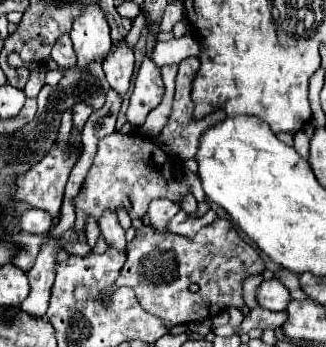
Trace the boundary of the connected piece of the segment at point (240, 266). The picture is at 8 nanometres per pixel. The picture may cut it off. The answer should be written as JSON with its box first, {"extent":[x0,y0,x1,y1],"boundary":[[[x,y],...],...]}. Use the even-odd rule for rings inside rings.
{"extent":[99,219,264,329],"boundary":[[[214,219],[210,225],[200,229],[194,239],[186,239],[186,237],[180,237],[174,233],[156,233],[152,227],[142,227],[140,231],[136,231],[134,241],[128,243],[126,253],[128,253],[128,259],[126,259],[116,283],[110,289],[100,291],[99,300],[106,303],[116,287],[124,287],[124,285],[132,287],[142,309],[160,317],[164,321],[166,329],[172,329],[174,325],[180,325],[180,323],[210,319],[226,307],[238,307],[240,309],[244,305],[242,279],[248,275],[256,275],[256,273],[264,271],[264,261],[258,255],[258,251],[252,245],[248,245],[238,235],[238,231],[230,225],[230,221],[226,221],[226,219]],[[192,283],[196,283],[200,289],[192,291],[190,289]]]}

